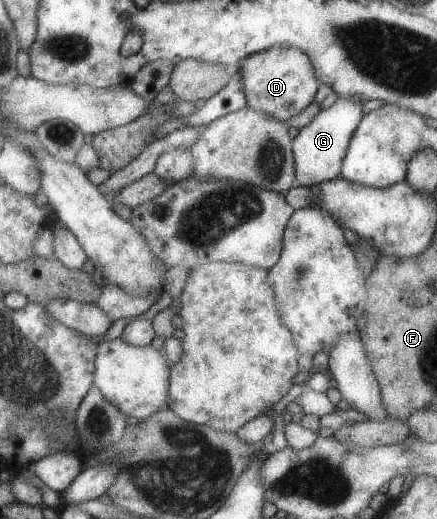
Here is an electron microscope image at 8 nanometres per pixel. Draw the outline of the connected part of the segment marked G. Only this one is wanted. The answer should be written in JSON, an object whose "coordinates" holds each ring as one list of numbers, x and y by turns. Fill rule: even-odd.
{"coordinates":[[338,97,326,110,321,110,310,124,301,128,293,138,296,182,300,187,310,187,340,176,347,148,356,132,364,113,361,111,364,101,355,97]]}

